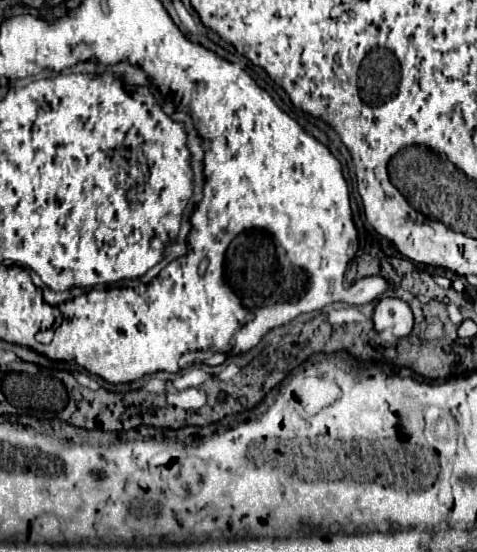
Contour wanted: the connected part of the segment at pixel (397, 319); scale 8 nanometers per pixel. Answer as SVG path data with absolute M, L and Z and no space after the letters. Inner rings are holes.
M387 297L377 303L373 321L375 321L377 331L393 329L395 337L405 337L413 329L413 313L409 305L395 297Z

